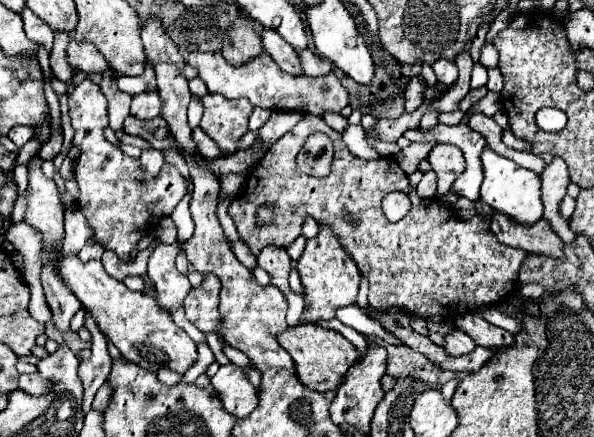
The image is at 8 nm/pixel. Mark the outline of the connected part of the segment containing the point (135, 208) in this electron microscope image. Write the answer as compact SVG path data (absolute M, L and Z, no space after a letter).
M90 78L76 84L68 98L70 124L74 128L73 145L80 150L74 170L74 178L80 188L78 210L86 216L94 232L94 240L100 242L104 250L116 252L120 260L130 262L130 254L144 232L150 234L160 216L170 216L174 206L188 194L188 186L174 166L164 164L162 174L154 178L144 172L138 160L126 156L120 146L114 146L104 138L104 130L108 128L106 102L108 100L100 86Z

